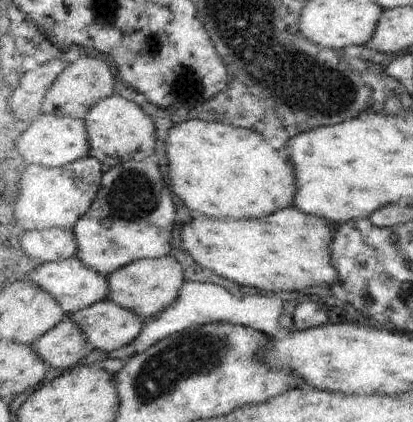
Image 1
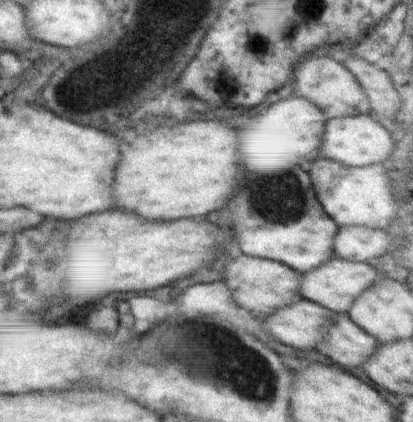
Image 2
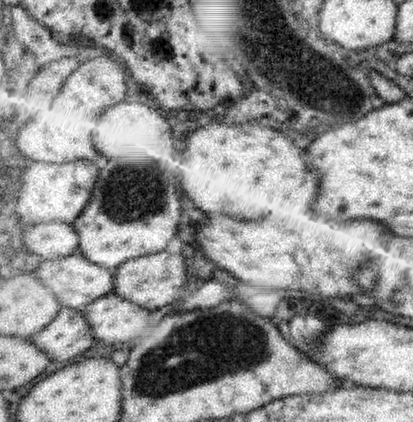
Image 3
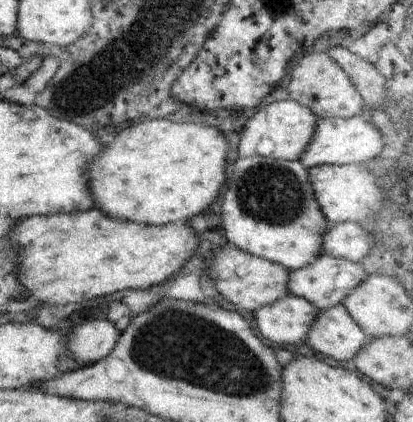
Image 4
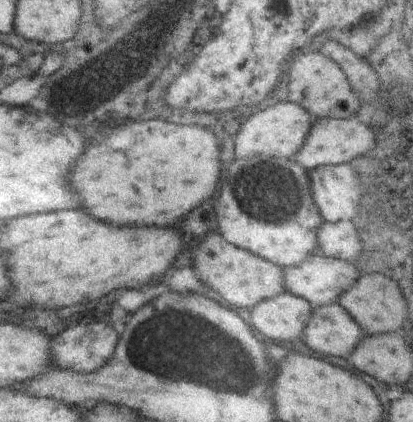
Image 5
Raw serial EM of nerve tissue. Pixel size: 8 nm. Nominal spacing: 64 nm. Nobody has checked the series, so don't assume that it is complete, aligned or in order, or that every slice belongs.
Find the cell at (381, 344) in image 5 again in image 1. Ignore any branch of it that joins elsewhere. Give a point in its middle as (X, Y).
(9, 368)

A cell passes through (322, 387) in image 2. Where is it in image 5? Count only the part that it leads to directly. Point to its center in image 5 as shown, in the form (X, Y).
(323, 400)

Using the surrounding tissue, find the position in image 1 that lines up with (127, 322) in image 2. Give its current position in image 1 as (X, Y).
(285, 322)

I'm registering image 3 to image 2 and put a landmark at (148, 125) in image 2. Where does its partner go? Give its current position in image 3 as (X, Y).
(269, 128)

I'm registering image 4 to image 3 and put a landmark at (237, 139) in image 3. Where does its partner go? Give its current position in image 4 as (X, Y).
(180, 136)

